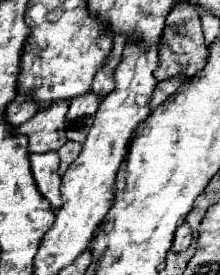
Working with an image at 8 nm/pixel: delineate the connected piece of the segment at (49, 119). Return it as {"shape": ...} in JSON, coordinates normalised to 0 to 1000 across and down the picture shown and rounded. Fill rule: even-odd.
{"shape":[[[236,385],[236,400],[182,400],[155,429],[73,465],[73,487],[127,502],[136,560],[200,560],[264,545],[300,516],[291,436],[309,385]]]}

